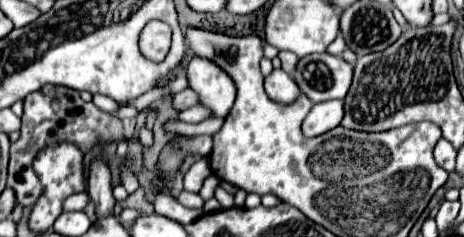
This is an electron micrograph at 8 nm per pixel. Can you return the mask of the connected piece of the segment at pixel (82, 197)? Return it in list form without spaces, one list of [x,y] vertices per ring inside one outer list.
[[[80,192],[80,194],[72,194],[66,202],[64,202],[64,210],[84,210],[88,204],[88,194]]]

